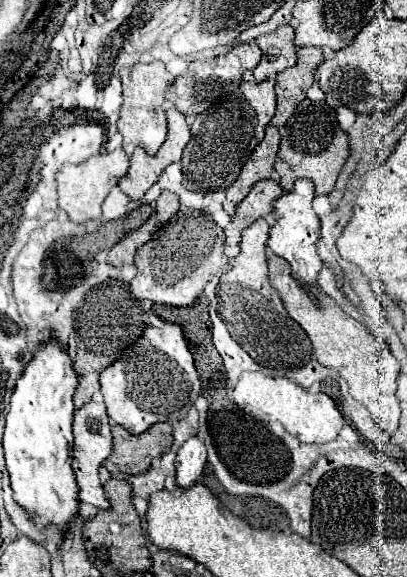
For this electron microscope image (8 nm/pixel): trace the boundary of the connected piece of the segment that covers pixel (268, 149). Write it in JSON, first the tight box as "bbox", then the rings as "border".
{"bbox":[225,126,279,206],"border":[[[273,126],[265,128],[265,140],[261,140],[261,144],[255,148],[253,156],[249,158],[249,162],[243,166],[241,176],[237,176],[237,188],[231,188],[231,192],[225,192],[225,200],[233,206],[237,206],[251,190],[251,186],[259,180],[271,178],[273,172],[273,164],[279,152],[279,130]]]}

